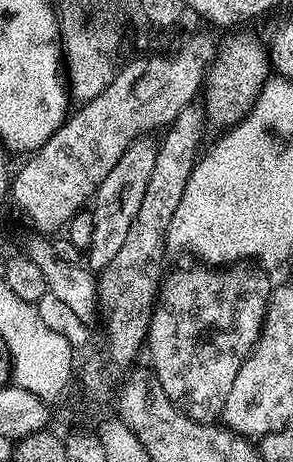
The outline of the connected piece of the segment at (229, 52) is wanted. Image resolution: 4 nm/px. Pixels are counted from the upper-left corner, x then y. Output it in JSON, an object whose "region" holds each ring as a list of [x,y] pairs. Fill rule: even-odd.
{"region":[[[234,31],[224,41],[219,42],[216,58],[205,74],[202,104],[207,118],[212,122],[231,124],[238,122],[252,108],[261,87],[270,77],[270,62],[267,48],[256,36]]]}

